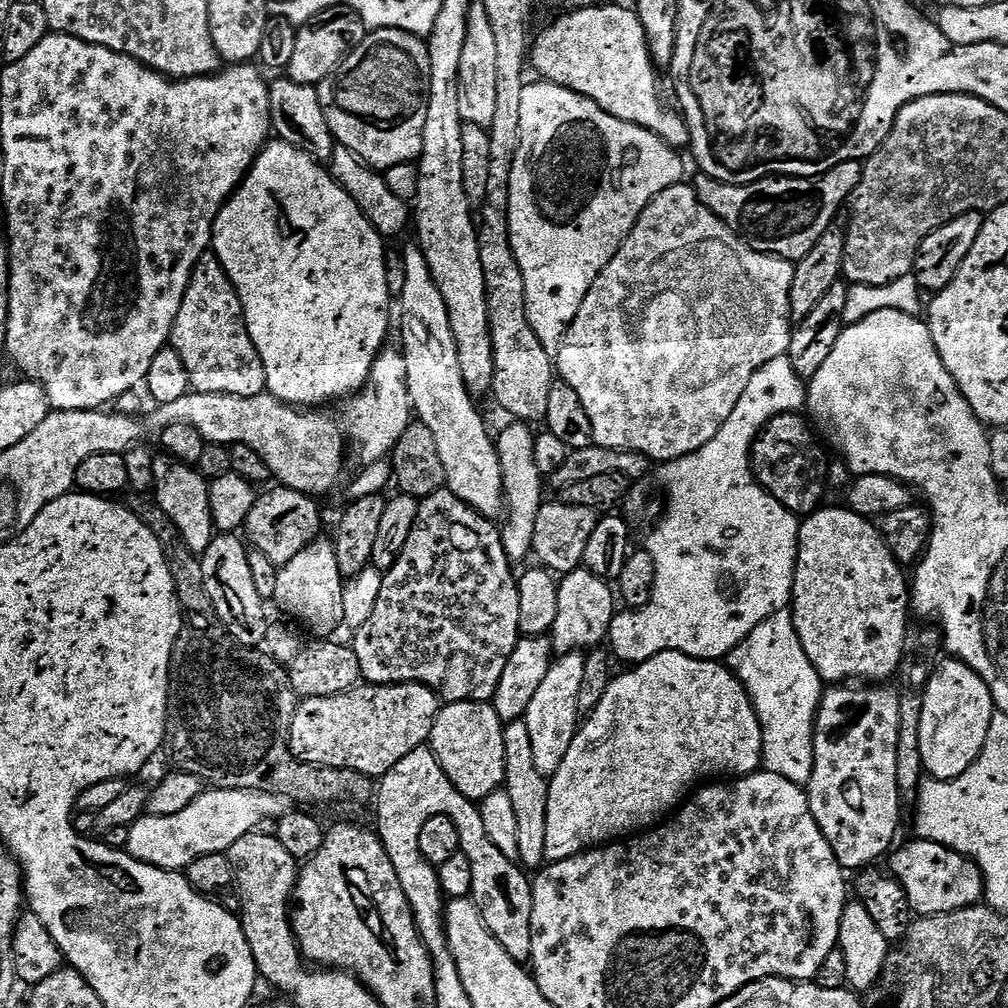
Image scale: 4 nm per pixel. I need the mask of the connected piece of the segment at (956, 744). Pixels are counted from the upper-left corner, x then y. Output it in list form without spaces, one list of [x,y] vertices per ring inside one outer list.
[[[947,659],[931,669],[922,698],[920,749],[924,771],[934,780],[953,780],[974,766],[978,754],[982,754],[982,746],[986,746],[986,734],[990,734],[994,715],[986,682],[961,660]]]

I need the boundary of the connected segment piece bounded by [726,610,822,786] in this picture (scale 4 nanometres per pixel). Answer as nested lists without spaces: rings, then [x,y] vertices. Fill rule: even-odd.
[[[791,611],[770,614],[766,622],[758,622],[754,630],[726,657],[726,667],[737,676],[742,686],[748,691],[752,704],[762,726],[762,750],[764,751],[763,767],[778,774],[790,782],[807,786],[814,770],[814,730],[816,729],[816,712],[820,708],[822,681],[818,670],[806,658],[802,642],[798,642],[798,630],[794,630]]]

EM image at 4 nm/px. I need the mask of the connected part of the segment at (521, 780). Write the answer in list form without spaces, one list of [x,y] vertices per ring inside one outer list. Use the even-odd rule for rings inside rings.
[[[523,719],[504,724],[505,780],[503,790],[508,792],[517,819],[519,863],[525,869],[536,870],[545,863],[546,854],[546,806],[549,781],[534,767],[534,754],[530,751],[530,730]]]

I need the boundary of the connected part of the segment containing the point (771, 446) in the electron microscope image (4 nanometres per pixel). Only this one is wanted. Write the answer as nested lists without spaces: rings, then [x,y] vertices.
[[[785,414],[770,421],[756,436],[750,457],[750,467],[756,473],[756,481],[800,518],[811,516],[821,507],[823,500],[820,499],[826,493],[826,459],[812,437],[813,429],[809,421],[804,421],[802,417],[800,414]]]

